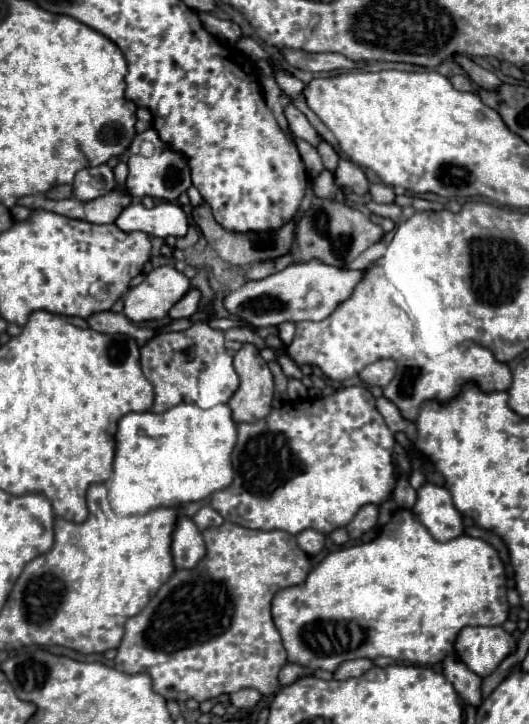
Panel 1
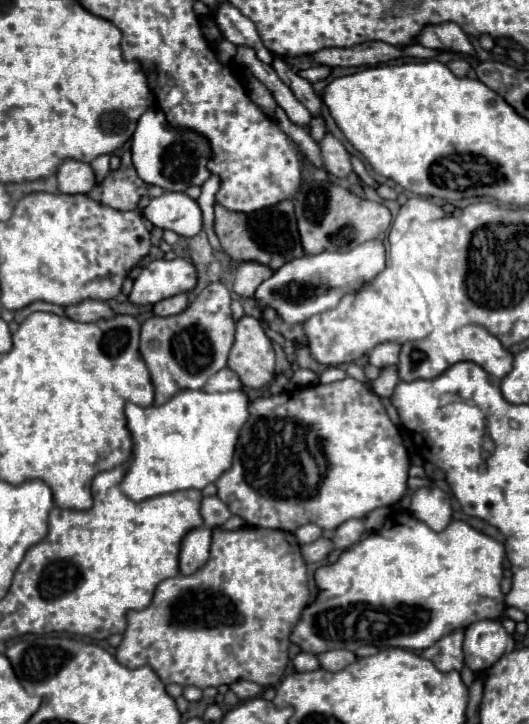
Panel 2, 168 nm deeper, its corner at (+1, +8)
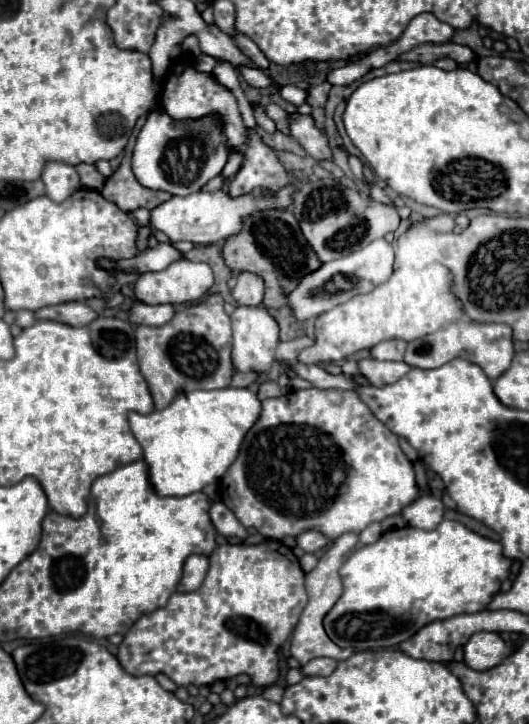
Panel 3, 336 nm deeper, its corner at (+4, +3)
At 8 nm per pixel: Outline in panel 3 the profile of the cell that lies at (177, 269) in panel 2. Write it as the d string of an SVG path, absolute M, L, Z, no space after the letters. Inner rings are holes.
M179 259L169 269L157 271L157 273L143 273L135 283L135 299L147 305L159 305L159 303L189 303L201 299L213 285L213 271L207 263L193 263L189 259Z

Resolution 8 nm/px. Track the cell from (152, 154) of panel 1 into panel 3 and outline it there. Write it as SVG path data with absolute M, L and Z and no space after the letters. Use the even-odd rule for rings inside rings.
M151 111L147 123L137 135L131 165L141 185L155 191L167 191L171 195L189 195L201 191L209 179L223 171L229 153L231 149L227 145L219 115L175 121L165 111Z

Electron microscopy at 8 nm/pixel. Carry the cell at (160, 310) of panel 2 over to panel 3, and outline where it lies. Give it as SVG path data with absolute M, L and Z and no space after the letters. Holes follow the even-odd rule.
M135 301L129 311L129 321L135 325L165 325L173 319L173 313L171 305L145 305Z

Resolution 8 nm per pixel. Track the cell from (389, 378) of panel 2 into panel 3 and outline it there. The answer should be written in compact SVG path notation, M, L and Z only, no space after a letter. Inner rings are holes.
M373 357L361 359L357 361L357 365L359 365L359 373L365 375L377 387L395 383L411 369L409 365L405 365L405 361L377 361Z

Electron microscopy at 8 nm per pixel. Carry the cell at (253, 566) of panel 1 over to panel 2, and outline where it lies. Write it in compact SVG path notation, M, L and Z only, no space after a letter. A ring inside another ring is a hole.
M214 528L210 558L202 568L192 576L178 574L160 582L148 608L128 612L128 628L116 648L116 660L128 668L148 664L164 684L208 688L250 680L264 688L276 686L288 664L290 630L308 602L308 570L292 532L274 528Z

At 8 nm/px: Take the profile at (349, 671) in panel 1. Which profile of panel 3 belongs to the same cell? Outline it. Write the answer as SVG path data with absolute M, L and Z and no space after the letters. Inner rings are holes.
M319 657L319 659L311 659L307 665L301 667L301 673L305 677L327 677L329 673L333 673L333 669L337 667L335 659L327 659L327 657Z

